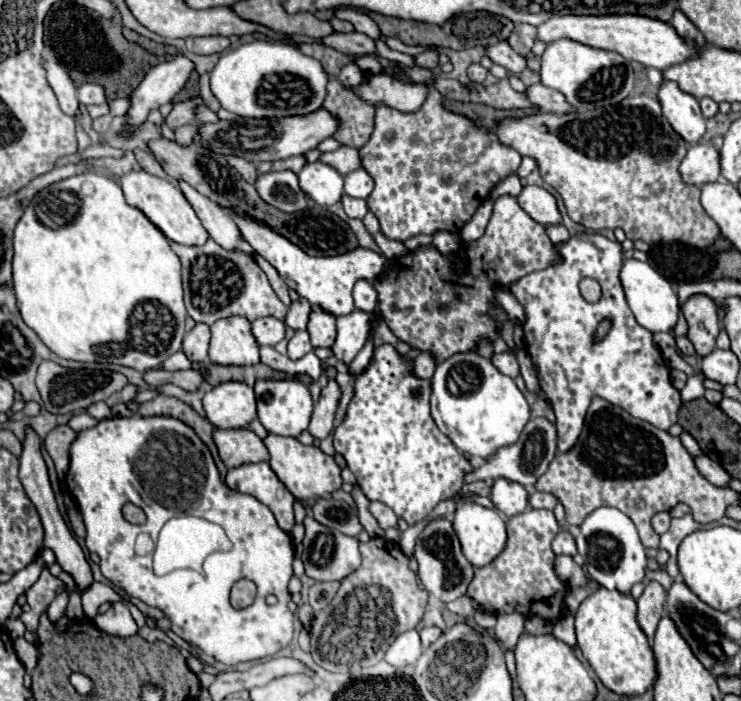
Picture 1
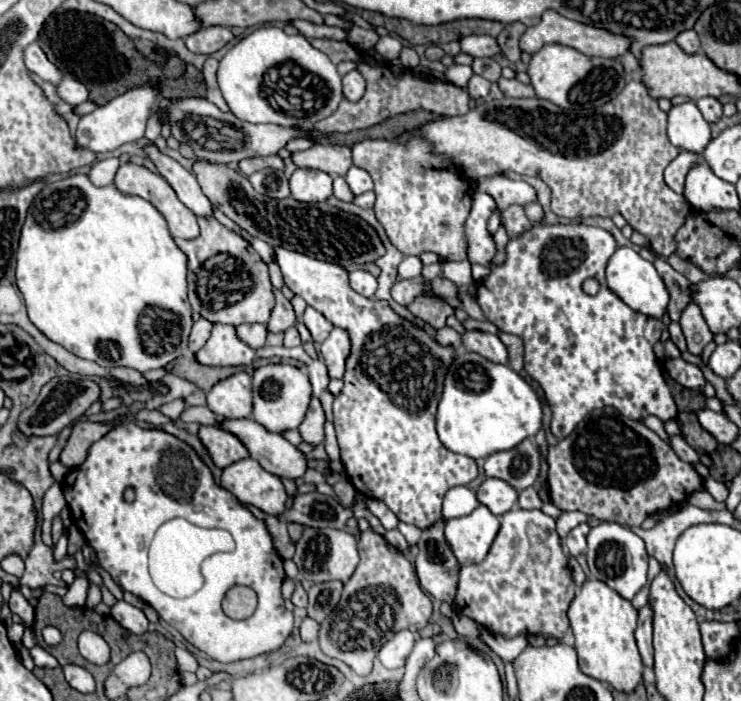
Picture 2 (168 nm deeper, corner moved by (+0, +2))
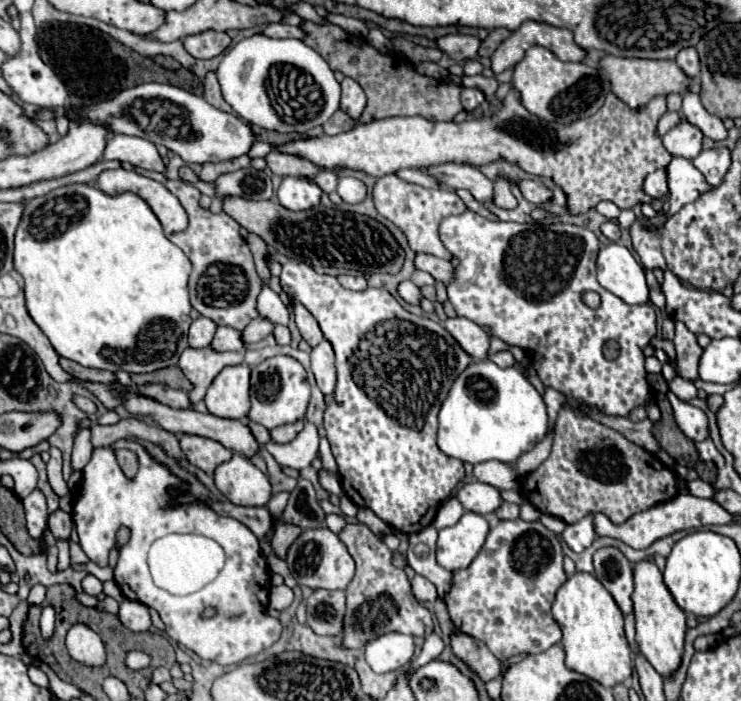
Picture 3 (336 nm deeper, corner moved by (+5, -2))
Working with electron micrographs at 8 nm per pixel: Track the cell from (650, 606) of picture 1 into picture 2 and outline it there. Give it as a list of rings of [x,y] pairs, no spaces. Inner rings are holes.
[[[652,603],[644,605],[638,615],[638,629],[636,629],[636,643],[646,667],[652,667]]]

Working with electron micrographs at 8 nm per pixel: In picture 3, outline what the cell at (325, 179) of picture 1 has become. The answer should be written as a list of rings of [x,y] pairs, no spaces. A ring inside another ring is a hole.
[[[285,177],[277,189],[279,203],[291,211],[307,211],[319,205],[321,191],[315,181],[305,177]]]

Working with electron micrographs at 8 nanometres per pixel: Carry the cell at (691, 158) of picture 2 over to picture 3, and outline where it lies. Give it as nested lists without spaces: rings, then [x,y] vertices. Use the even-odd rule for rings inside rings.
[[[663,169],[651,173],[643,181],[643,191],[649,197],[665,197],[667,195],[667,175]]]

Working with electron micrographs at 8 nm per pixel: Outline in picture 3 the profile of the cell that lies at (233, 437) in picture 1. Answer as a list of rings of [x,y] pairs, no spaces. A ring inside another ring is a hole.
[[[183,435],[179,439],[181,451],[185,453],[187,461],[207,475],[213,475],[215,467],[227,459],[231,459],[231,451],[225,449],[221,443],[211,441],[207,437],[197,437],[197,435]]]

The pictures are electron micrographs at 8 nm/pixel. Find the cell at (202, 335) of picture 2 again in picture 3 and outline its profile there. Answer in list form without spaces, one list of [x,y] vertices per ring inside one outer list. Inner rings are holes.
[[[199,317],[191,323],[191,329],[189,329],[189,345],[191,347],[207,347],[213,339],[217,331],[217,325],[207,319],[207,317]]]

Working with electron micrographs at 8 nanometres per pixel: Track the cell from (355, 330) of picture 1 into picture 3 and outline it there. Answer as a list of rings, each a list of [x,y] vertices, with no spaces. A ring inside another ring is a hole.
[[[321,341],[313,351],[311,351],[311,369],[317,379],[317,387],[329,395],[335,389],[335,355],[333,347],[327,341]]]

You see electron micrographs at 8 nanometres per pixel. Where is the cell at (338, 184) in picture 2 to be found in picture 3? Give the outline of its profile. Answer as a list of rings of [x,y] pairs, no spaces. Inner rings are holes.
[[[319,171],[315,177],[313,177],[313,181],[321,187],[321,191],[325,191],[325,193],[331,193],[331,191],[335,191],[335,187],[337,187],[337,175],[333,173],[333,171]]]

